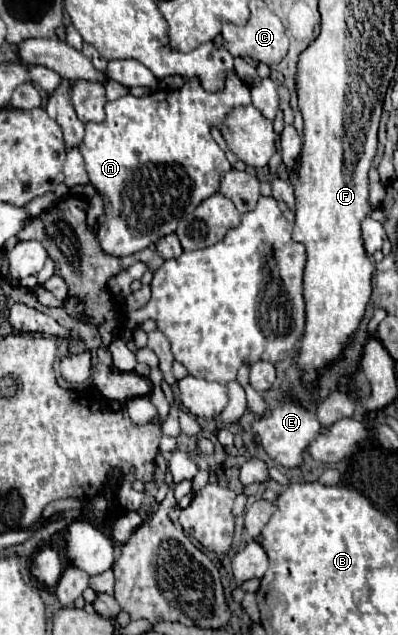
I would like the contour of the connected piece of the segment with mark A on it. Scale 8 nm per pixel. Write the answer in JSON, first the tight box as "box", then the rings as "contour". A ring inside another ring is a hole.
{"box":[79,76,249,258],"contour":[[[229,76],[225,90],[219,94],[205,92],[199,80],[187,80],[178,90],[159,90],[145,98],[125,94],[115,102],[105,104],[107,116],[103,122],[85,124],[85,138],[79,144],[79,152],[85,160],[91,184],[105,198],[105,212],[97,220],[97,236],[107,254],[121,258],[155,244],[177,228],[177,222],[187,210],[195,210],[199,202],[219,190],[219,176],[231,170],[231,164],[219,144],[211,138],[209,126],[219,126],[231,108],[249,104],[249,88],[237,76]]]}

